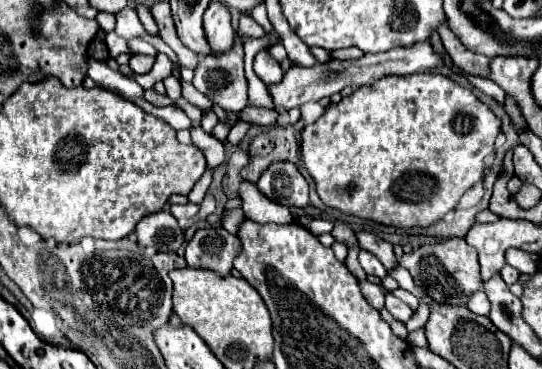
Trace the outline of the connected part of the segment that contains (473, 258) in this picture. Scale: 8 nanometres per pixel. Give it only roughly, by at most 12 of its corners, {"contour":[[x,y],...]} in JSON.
{"contour":[[464,238],[424,244],[402,264],[436,302],[464,306],[482,286]]}

